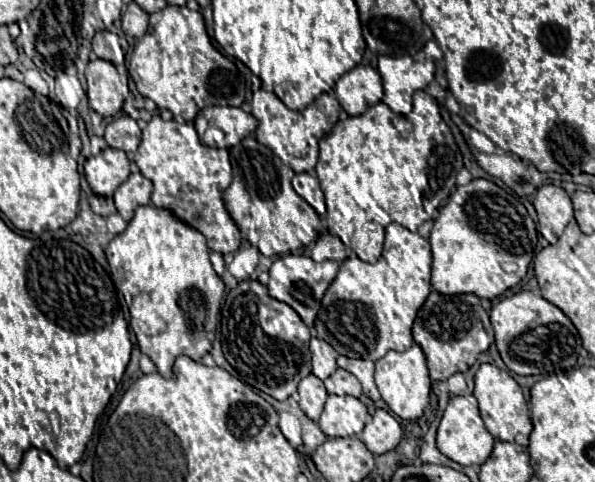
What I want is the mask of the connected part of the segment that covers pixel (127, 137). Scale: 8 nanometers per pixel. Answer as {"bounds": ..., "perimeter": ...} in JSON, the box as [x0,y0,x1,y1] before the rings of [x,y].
{"bounds":[105,115,141,153],"perimeter":[[[123,115],[119,119],[113,119],[105,127],[105,141],[109,147],[123,149],[125,153],[135,153],[141,141],[141,129],[135,119],[129,115]]]}

